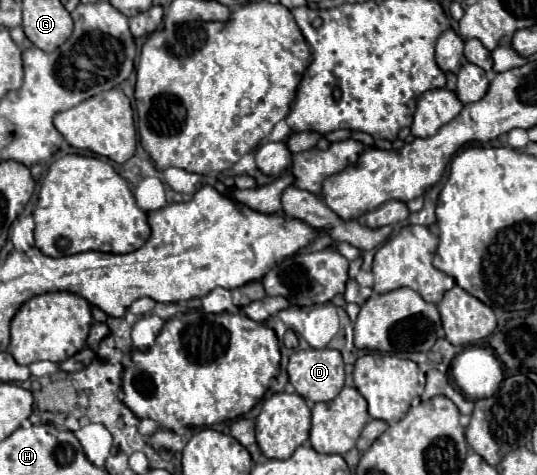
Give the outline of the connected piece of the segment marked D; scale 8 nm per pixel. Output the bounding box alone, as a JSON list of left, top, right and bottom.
[287,348,345,404]

